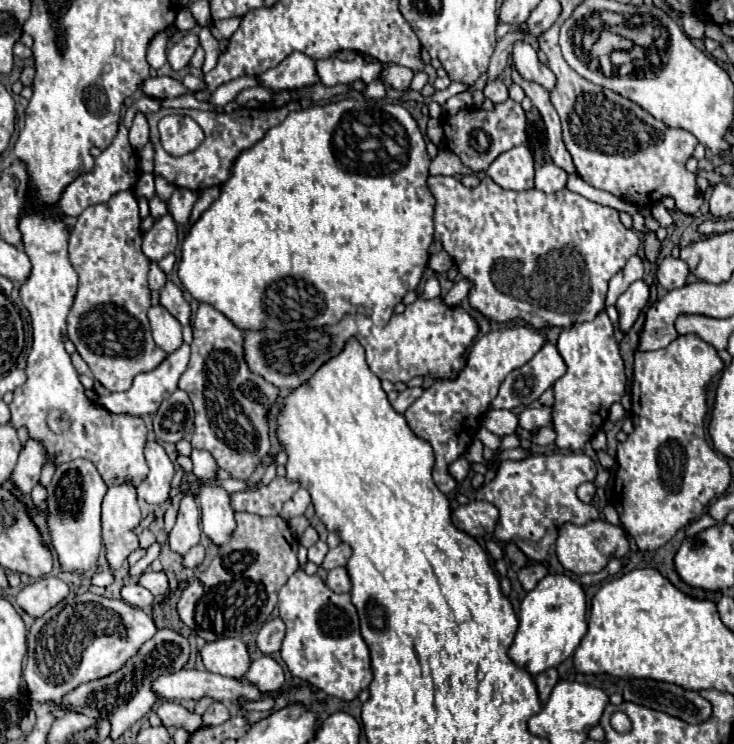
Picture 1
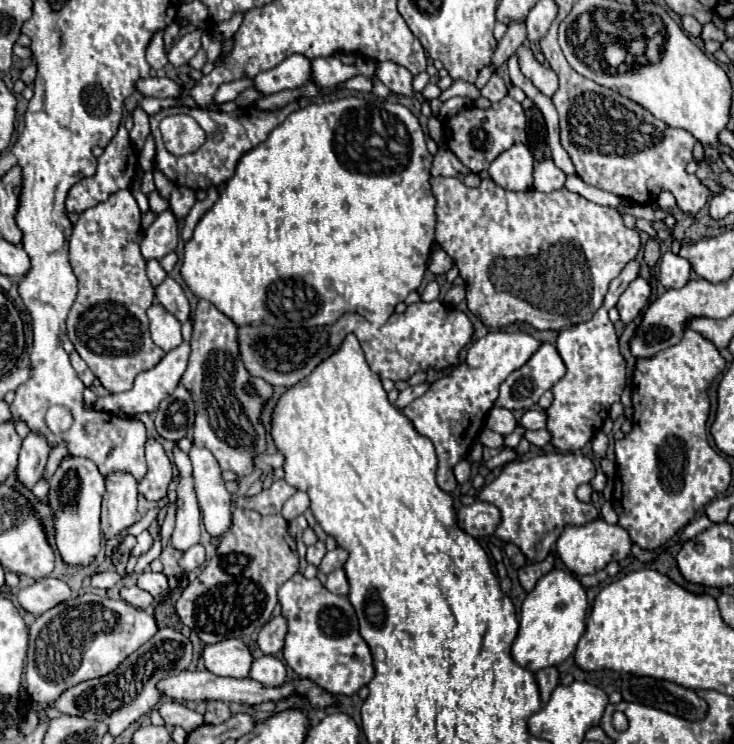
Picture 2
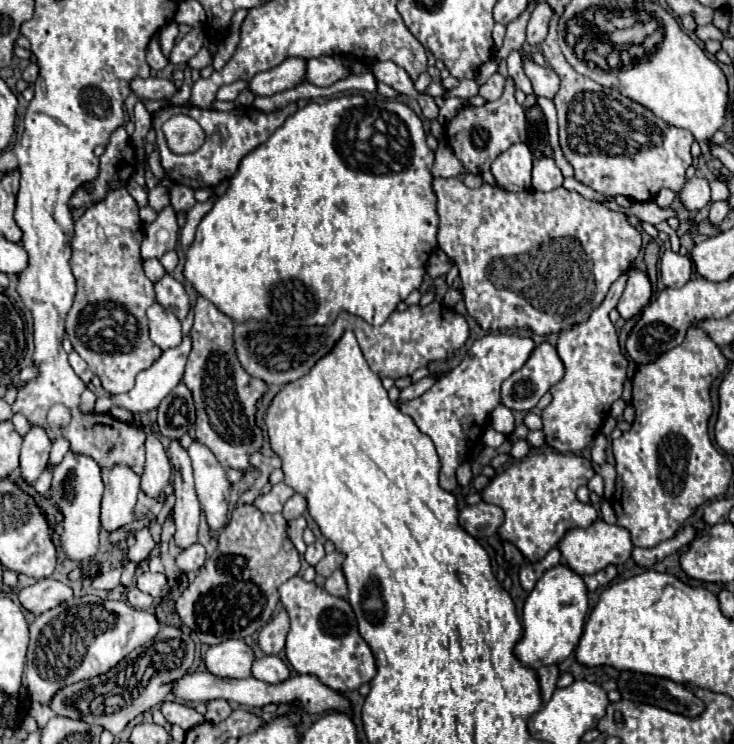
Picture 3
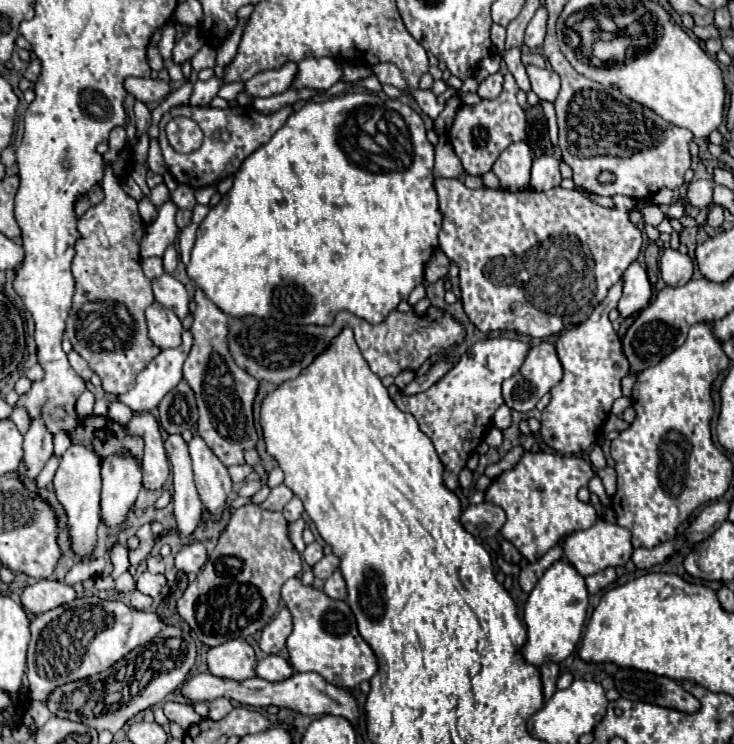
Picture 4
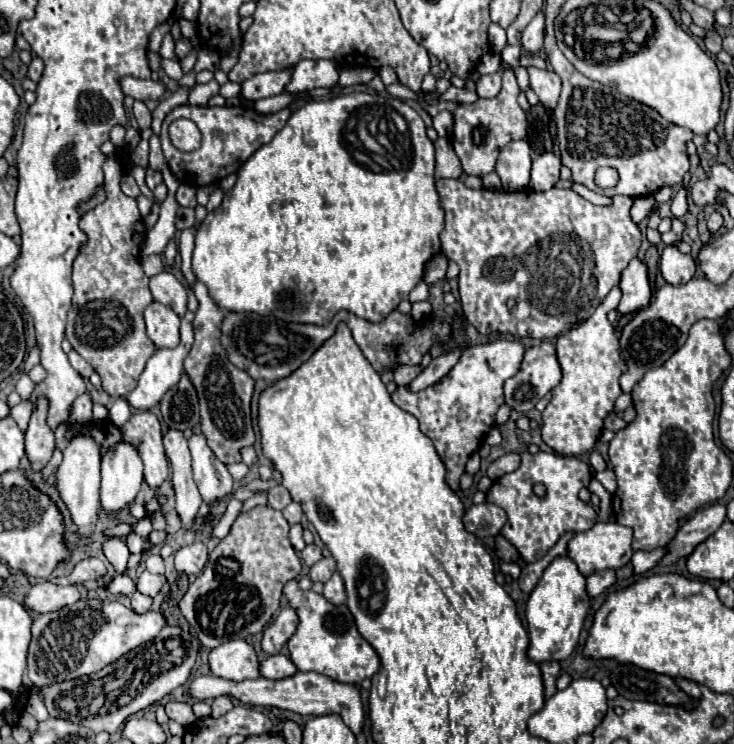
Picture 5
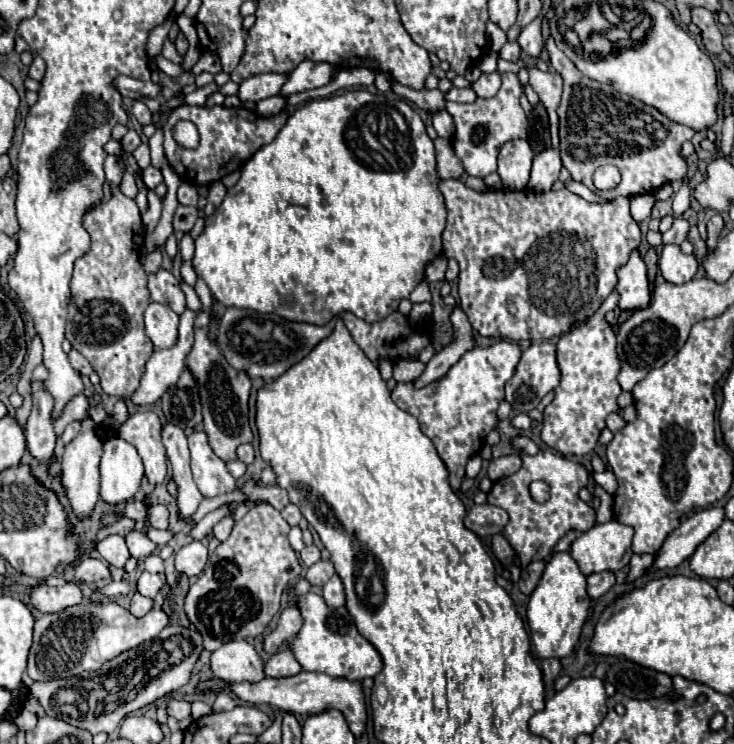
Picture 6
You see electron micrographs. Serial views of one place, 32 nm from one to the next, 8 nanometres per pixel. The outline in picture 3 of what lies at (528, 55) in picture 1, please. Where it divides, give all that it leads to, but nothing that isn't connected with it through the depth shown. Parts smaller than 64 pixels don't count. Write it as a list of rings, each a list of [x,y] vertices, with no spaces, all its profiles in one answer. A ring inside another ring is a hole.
[[[522,52],[522,68],[524,68],[524,74],[530,78],[530,82],[532,82],[538,96],[552,98],[556,94],[556,88],[560,88],[560,80],[558,80],[556,72],[552,72],[552,68],[538,66],[524,52]]]

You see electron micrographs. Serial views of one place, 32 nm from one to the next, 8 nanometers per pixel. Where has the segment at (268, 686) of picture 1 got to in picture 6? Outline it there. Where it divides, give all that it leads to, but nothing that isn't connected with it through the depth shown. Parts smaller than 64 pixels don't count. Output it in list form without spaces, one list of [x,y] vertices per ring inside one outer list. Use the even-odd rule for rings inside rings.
[[[284,650],[280,654],[274,654],[270,656],[266,662],[264,662],[264,676],[268,678],[284,678],[284,676],[294,676],[298,674],[302,668],[300,664],[296,664],[294,656],[290,650]]]

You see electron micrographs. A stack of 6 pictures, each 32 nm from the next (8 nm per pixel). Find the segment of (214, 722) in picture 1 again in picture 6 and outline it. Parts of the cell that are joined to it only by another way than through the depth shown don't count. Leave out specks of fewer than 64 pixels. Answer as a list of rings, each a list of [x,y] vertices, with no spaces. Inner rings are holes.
[[[222,692],[218,694],[216,702],[212,704],[212,710],[214,712],[226,712],[226,710],[232,710],[236,704],[234,704],[234,698],[228,694],[228,692]]]

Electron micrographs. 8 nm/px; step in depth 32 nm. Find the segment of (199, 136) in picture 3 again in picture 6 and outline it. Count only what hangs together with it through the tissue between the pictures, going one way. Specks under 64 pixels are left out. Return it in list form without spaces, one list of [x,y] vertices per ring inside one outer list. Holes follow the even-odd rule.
[[[186,120],[178,122],[178,124],[172,128],[172,134],[174,134],[176,144],[182,146],[182,148],[196,148],[198,142],[200,142],[200,138],[196,136],[196,134],[198,134],[198,132],[196,132],[196,126],[194,126],[192,122],[186,122]]]

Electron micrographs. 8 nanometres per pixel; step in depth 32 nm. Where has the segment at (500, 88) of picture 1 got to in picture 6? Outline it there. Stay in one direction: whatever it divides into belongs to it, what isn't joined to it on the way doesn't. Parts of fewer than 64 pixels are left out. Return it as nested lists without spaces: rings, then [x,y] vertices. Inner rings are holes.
[[[492,72],[492,74],[482,74],[474,84],[472,84],[474,92],[480,98],[492,98],[498,94],[500,90],[500,72]]]

